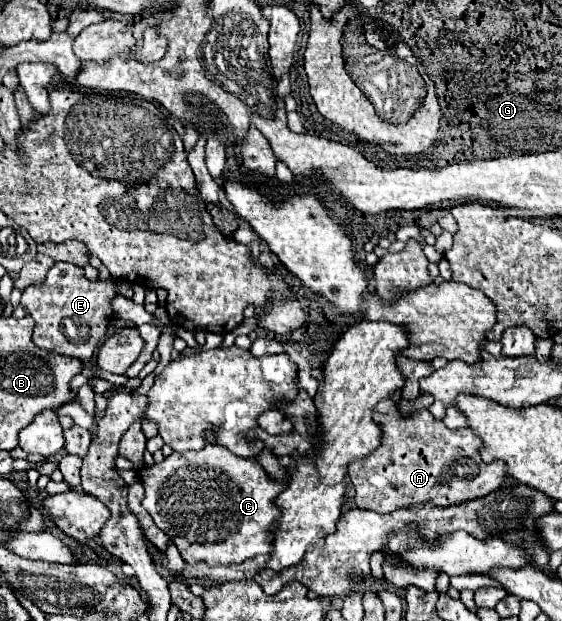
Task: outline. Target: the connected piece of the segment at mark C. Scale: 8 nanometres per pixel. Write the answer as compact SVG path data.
M209 444L199 452L173 452L159 464L147 468L143 466L143 470L137 472L137 476L145 488L143 508L151 514L157 528L161 528L169 536L169 540L179 548L181 558L187 564L205 562L211 568L229 566L241 564L251 556L271 552L269 528L279 518L273 500L285 488L285 484L275 484L275 480L267 480L257 460L239 458L219 444Z

